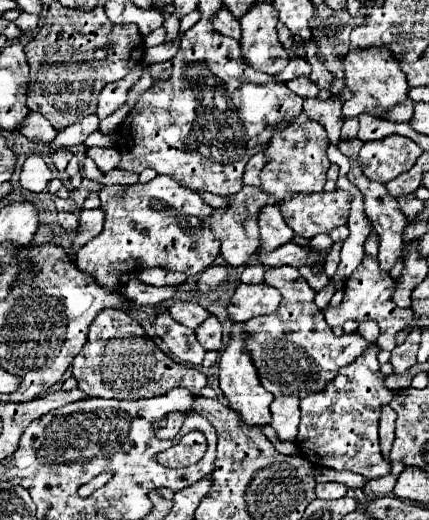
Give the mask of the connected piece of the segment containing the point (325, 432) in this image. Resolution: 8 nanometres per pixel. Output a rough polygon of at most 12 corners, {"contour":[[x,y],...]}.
{"contour":[[369,344],[301,400],[313,466],[391,474],[377,422],[393,392]]}

